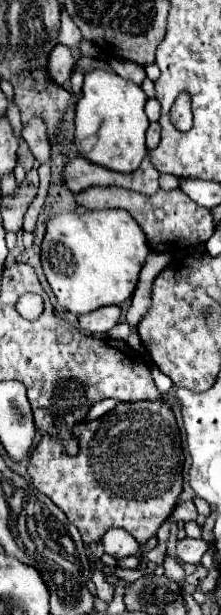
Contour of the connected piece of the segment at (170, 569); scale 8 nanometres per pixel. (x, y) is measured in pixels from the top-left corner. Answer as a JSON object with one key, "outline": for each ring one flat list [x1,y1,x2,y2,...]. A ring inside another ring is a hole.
{"outline":[[169,556,169,558,165,558,163,566,165,566,165,576,167,576,167,578,173,578,175,582,179,582,179,580,185,580,185,572,183,572,181,564,179,564,177,560,173,560,171,556]]}

